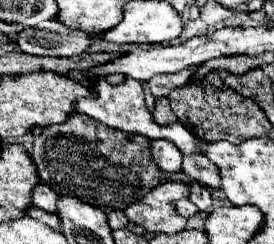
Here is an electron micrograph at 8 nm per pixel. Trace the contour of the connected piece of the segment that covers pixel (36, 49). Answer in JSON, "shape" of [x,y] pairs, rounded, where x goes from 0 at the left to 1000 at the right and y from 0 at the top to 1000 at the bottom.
{"shape":[[[168,86],[131,111],[102,111],[58,143],[58,176],[88,217],[109,225],[182,225],[182,234],[270,234],[328,201],[336,168],[365,160],[328,152],[285,119],[241,119],[226,86]]]}

